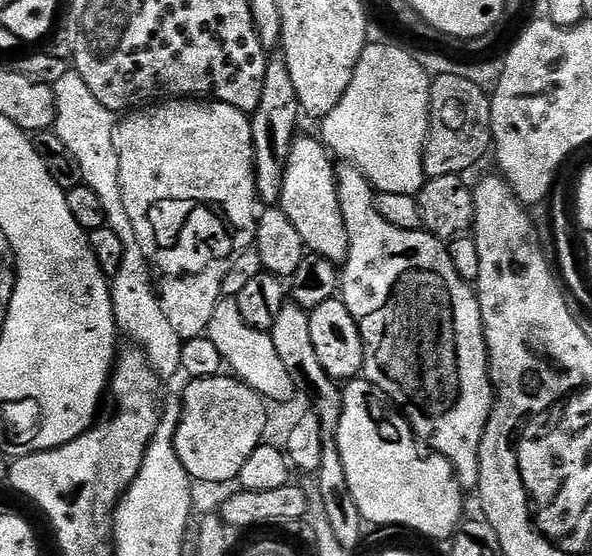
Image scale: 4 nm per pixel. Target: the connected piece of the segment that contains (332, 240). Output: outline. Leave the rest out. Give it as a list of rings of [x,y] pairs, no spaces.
[[[295,135],[290,142],[280,207],[288,222],[292,222],[300,234],[307,253],[323,256],[331,264],[342,266],[348,254],[348,232],[344,230],[344,216],[340,214],[336,164],[317,135],[302,135]]]

